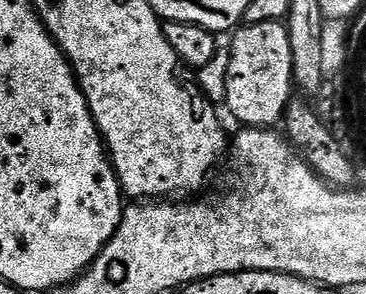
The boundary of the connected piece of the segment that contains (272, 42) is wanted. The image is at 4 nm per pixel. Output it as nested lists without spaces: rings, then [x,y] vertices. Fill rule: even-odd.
[[[284,21],[245,24],[231,34],[230,71],[223,104],[244,127],[272,127],[283,118],[294,95],[290,35]]]

